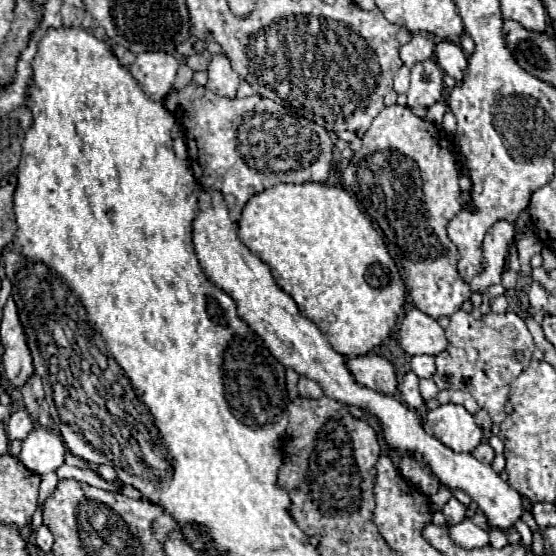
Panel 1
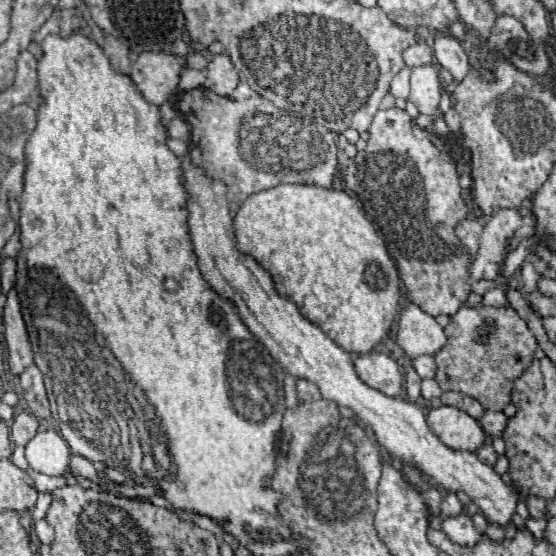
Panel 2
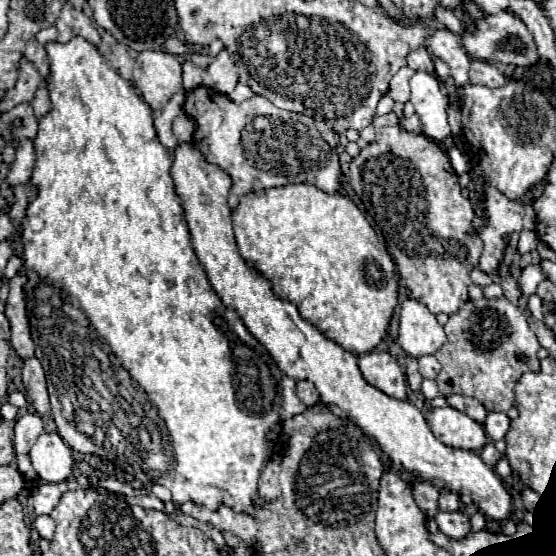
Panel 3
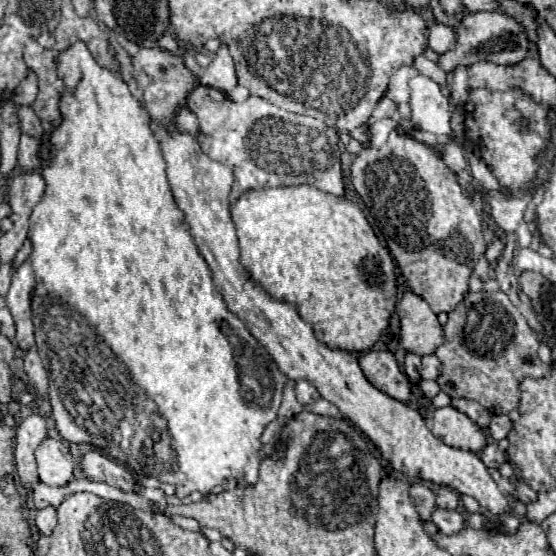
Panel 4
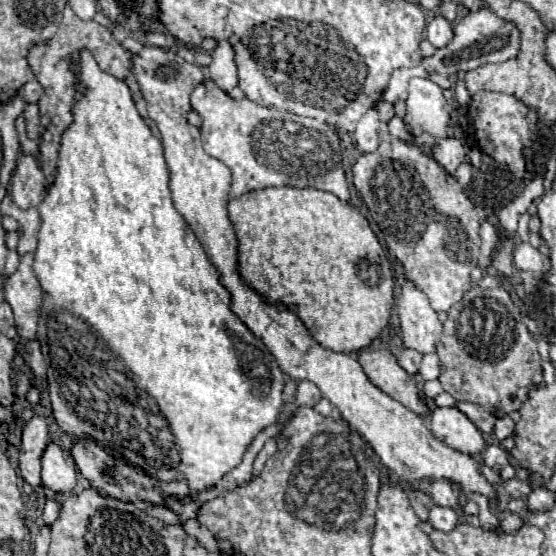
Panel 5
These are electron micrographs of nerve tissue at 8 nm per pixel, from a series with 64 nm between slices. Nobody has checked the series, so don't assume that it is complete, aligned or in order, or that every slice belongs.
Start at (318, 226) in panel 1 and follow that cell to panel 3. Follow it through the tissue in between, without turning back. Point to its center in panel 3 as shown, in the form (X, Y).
(317, 249)

